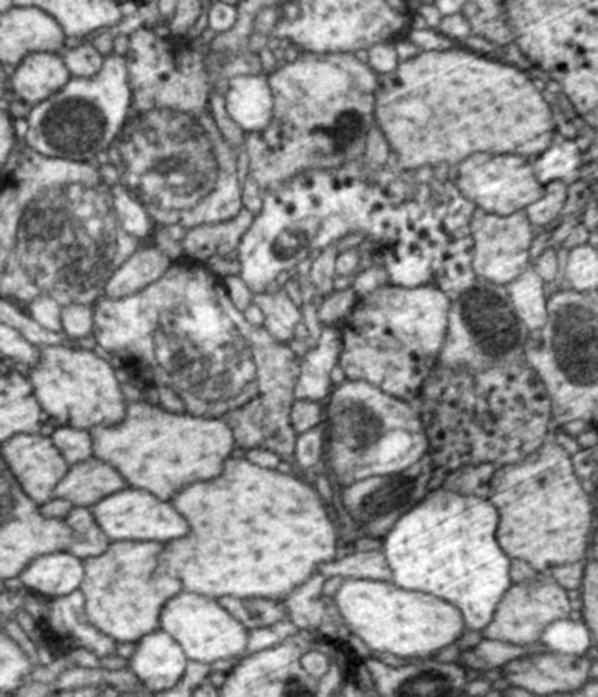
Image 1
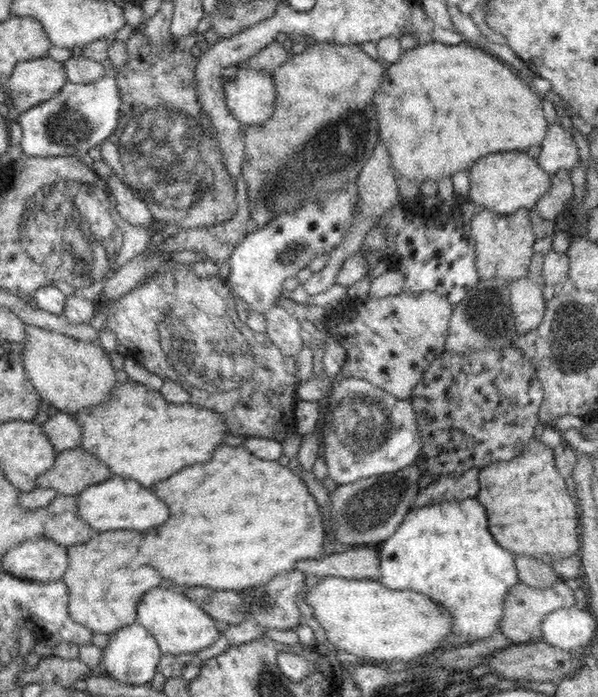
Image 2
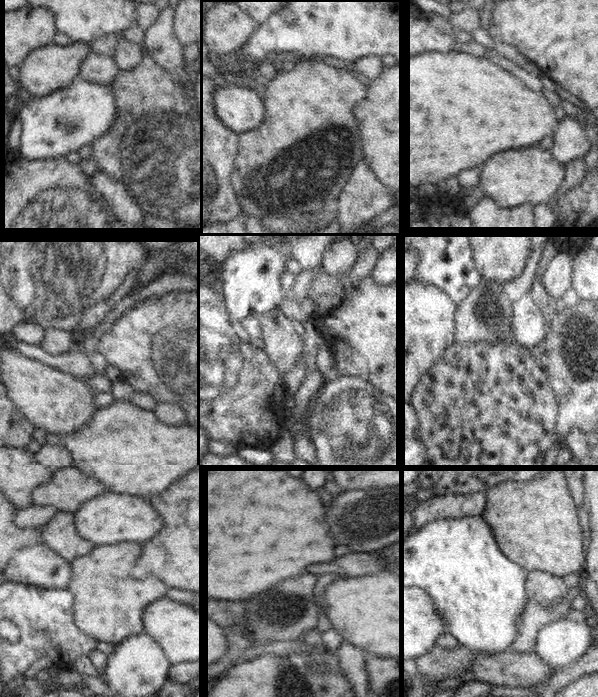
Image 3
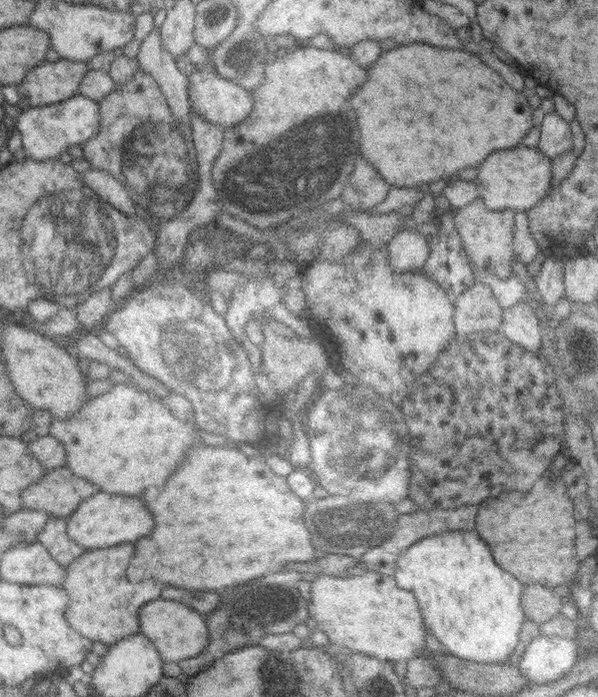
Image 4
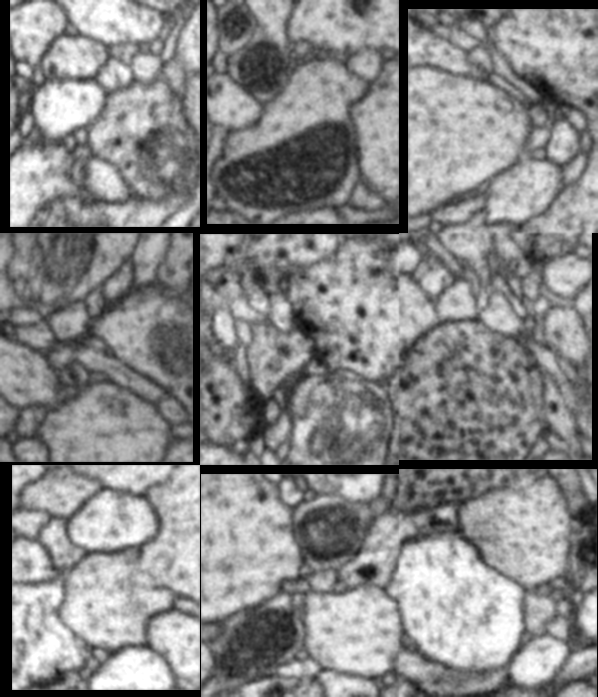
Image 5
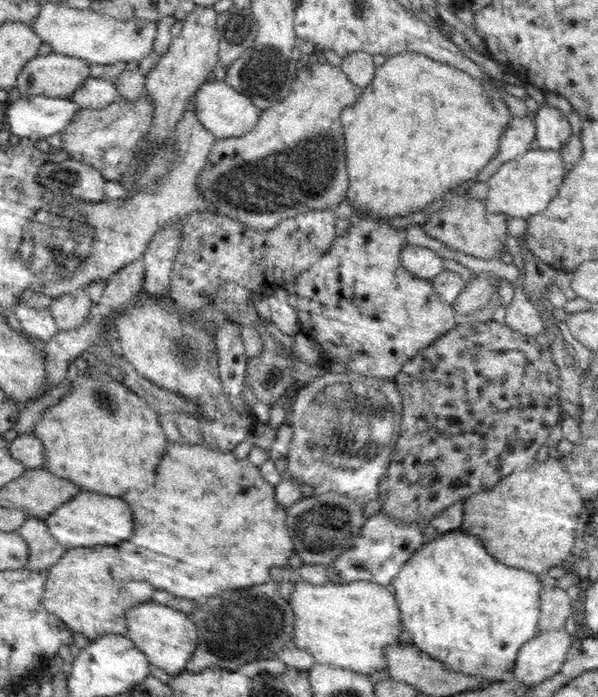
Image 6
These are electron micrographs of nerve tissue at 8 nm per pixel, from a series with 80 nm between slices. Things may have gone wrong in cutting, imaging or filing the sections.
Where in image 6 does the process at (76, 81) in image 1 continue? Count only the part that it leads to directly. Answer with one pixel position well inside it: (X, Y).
(35, 118)

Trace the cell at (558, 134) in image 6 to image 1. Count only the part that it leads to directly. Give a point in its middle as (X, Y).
(562, 162)

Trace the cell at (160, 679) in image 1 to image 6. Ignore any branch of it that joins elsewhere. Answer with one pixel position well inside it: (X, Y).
(110, 666)

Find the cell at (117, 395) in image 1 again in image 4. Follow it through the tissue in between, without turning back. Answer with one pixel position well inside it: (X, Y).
(49, 379)

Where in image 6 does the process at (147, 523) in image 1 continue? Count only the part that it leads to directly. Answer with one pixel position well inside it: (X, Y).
(94, 520)

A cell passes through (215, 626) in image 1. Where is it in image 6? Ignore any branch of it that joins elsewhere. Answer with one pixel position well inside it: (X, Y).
(166, 636)

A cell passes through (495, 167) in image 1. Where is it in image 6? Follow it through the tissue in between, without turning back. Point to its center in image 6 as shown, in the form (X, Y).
(522, 188)

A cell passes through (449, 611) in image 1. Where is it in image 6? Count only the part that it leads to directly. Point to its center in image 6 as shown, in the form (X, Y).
(348, 626)

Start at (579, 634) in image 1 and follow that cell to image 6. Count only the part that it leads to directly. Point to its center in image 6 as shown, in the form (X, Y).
(543, 657)

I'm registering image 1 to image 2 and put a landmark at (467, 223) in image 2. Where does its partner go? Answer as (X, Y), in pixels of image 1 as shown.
(460, 220)

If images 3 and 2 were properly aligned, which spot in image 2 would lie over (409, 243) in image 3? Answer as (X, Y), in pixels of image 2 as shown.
(410, 251)

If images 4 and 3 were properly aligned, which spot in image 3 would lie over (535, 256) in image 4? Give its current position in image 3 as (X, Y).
(543, 257)

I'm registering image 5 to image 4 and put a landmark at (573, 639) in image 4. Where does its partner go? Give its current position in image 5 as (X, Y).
(571, 637)

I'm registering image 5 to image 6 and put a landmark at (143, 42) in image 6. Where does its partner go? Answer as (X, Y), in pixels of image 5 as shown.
(155, 32)

